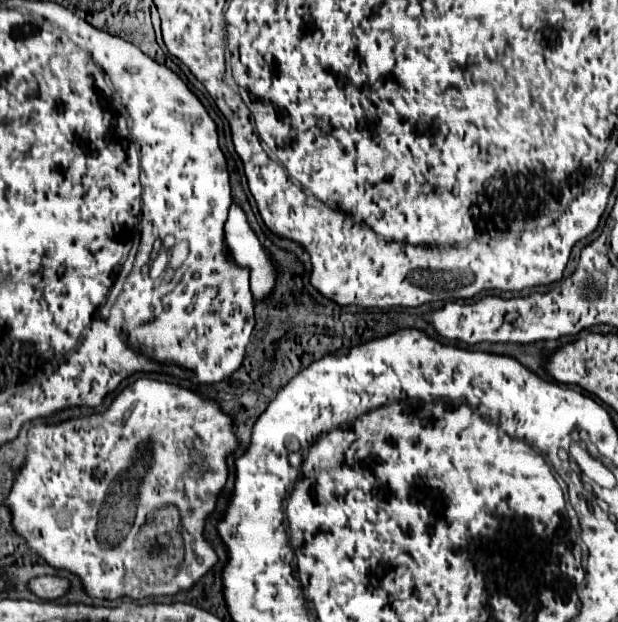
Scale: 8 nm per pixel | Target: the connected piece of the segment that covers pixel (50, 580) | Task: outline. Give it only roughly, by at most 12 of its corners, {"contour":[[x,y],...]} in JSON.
{"contour":[[35,578],[29,586],[43,600],[69,592],[69,580]]}

